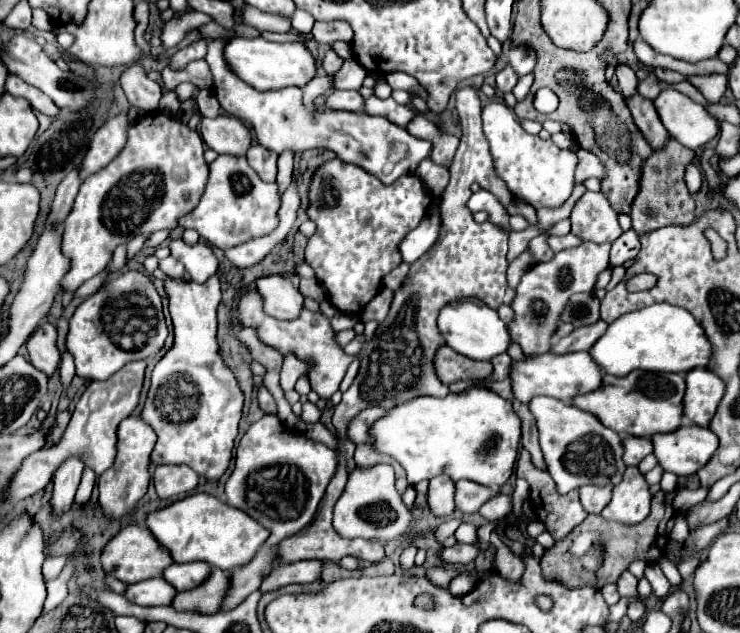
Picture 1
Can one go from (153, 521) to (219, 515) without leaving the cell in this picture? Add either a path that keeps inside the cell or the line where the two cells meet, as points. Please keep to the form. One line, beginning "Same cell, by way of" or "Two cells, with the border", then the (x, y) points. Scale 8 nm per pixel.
Same cell, by way of (182, 537), (194, 527), (219, 520)

